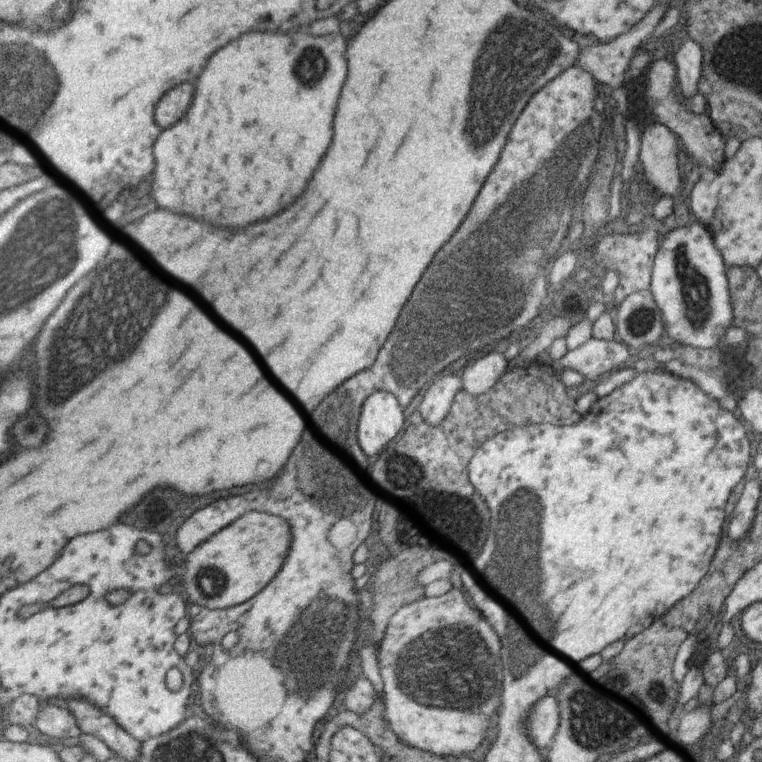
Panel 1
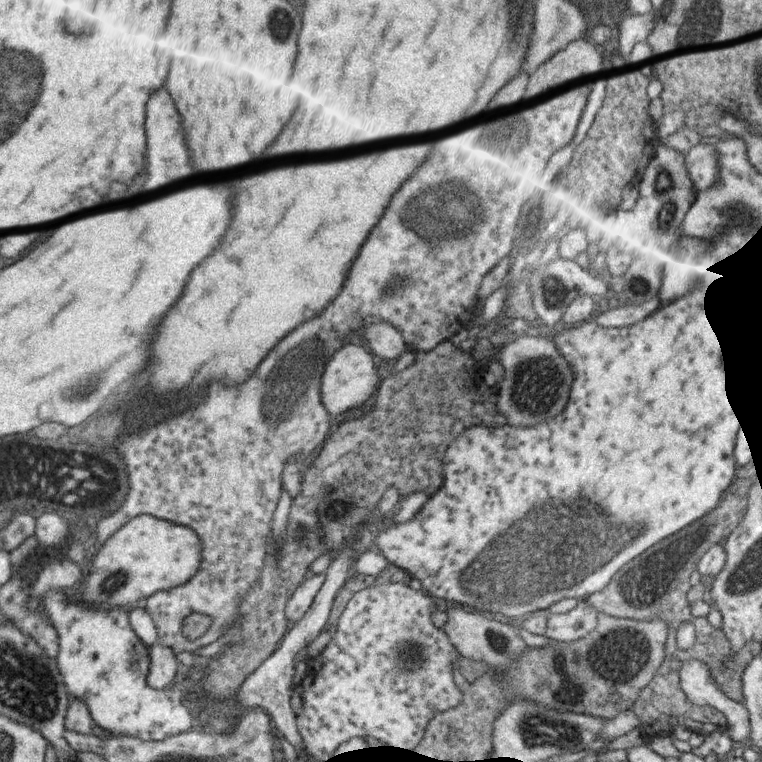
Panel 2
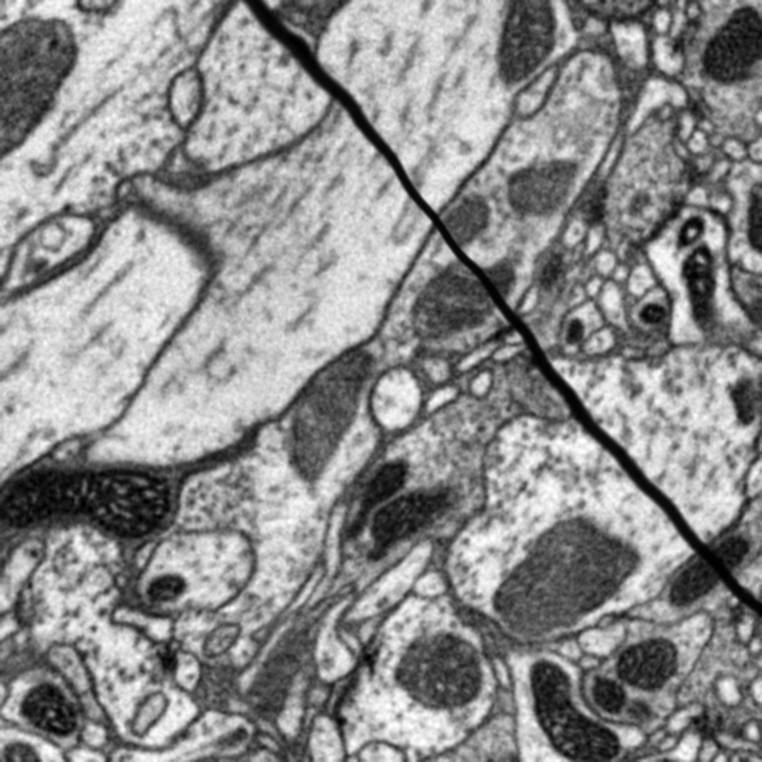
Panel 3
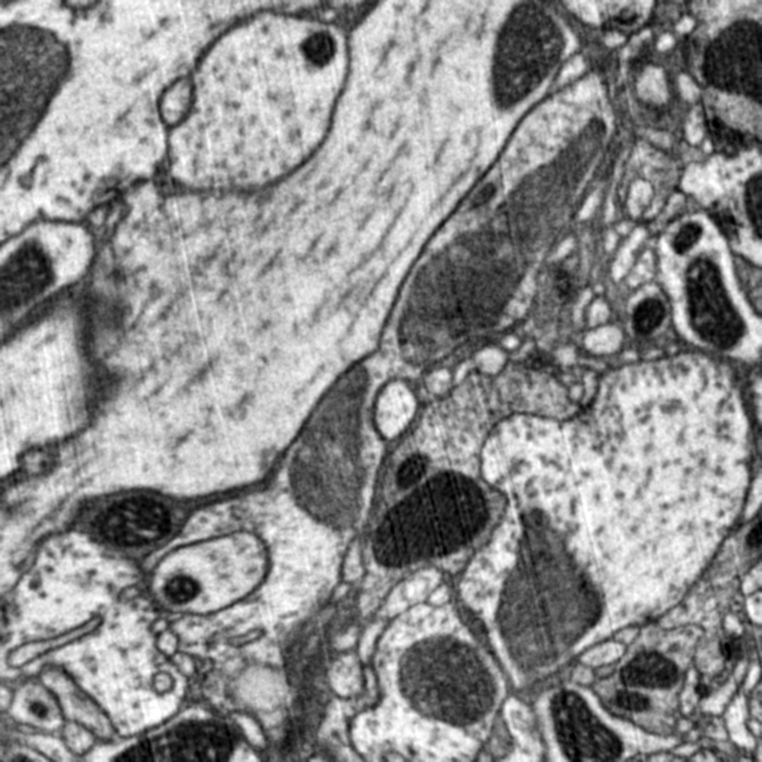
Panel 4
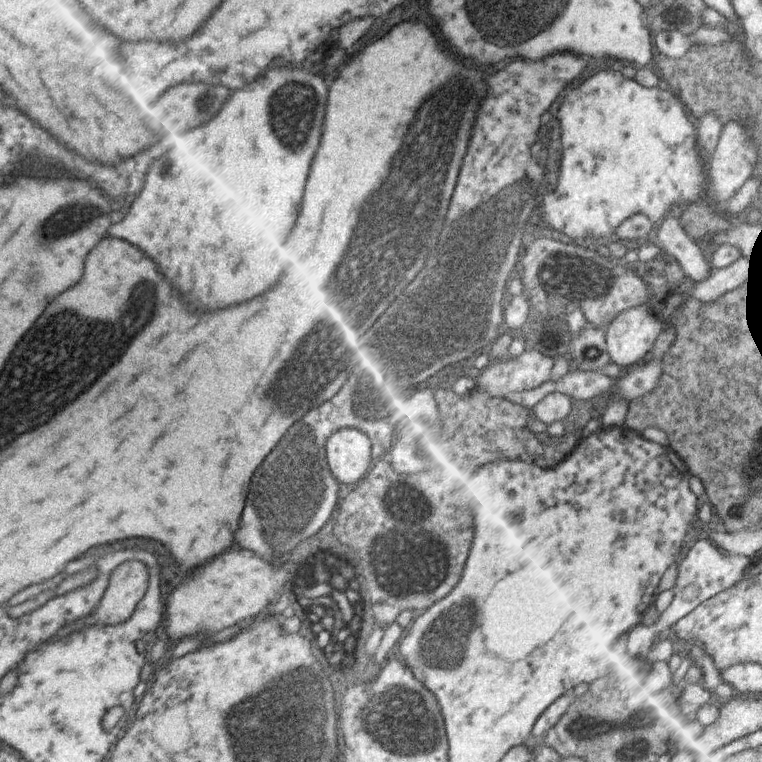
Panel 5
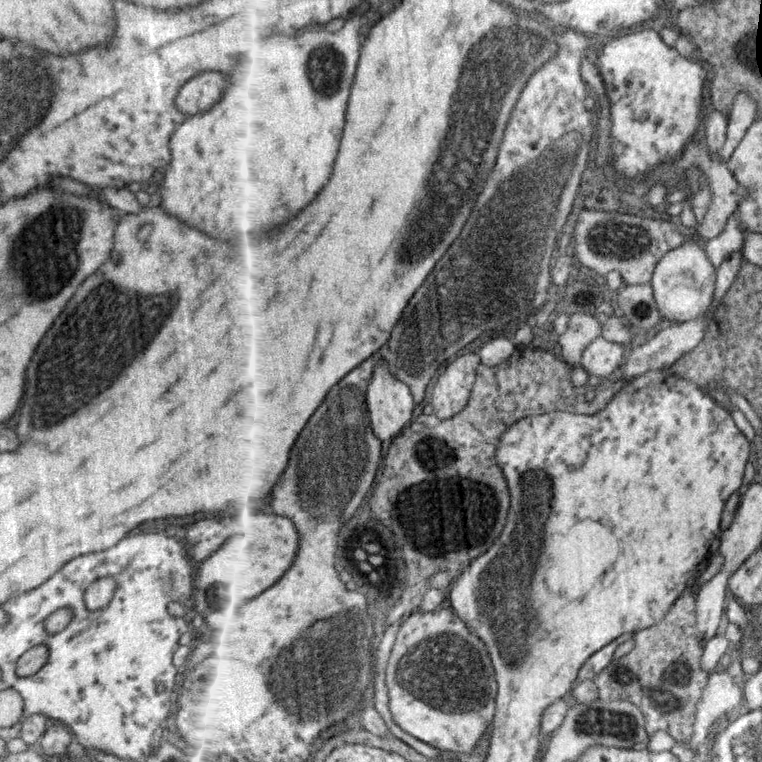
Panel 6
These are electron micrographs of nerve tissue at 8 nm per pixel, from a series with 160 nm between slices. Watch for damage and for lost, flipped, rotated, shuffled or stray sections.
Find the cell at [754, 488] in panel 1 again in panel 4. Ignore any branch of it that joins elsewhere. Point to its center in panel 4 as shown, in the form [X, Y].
[761, 485]

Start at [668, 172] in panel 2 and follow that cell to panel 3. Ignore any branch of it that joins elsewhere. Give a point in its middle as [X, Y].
[689, 253]

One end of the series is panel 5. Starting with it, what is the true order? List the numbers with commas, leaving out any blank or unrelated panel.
5, 6, 1, 4, 3, 2

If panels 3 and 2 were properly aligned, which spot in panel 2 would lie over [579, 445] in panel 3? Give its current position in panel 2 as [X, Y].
[539, 438]

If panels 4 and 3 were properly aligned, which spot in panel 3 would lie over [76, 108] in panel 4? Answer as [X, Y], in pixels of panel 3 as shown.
[86, 100]

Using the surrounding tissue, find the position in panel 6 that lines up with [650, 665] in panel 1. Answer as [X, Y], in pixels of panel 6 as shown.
[661, 649]

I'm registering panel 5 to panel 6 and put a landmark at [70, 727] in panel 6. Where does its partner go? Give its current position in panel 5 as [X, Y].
[20, 745]

